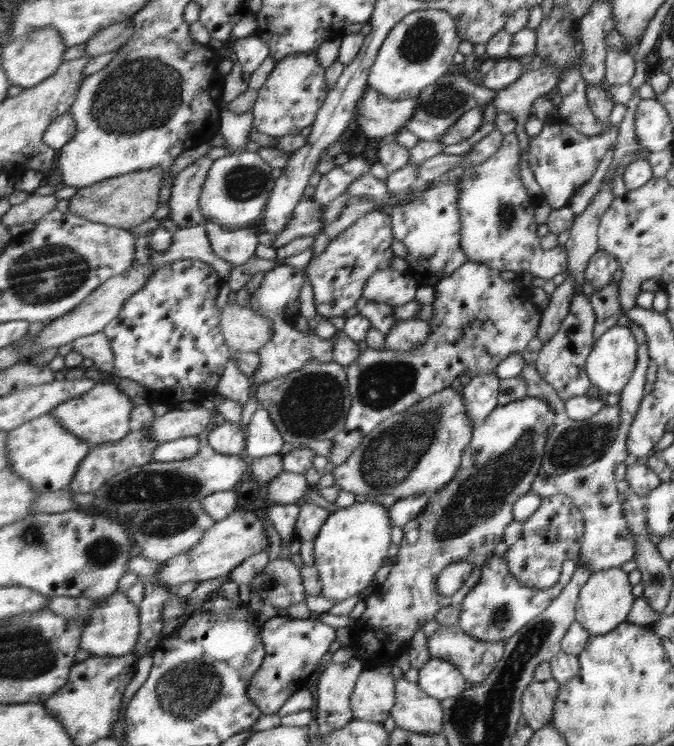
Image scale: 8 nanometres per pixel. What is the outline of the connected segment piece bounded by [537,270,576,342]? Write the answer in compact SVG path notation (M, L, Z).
M568 270L565 271L564 276L564 282L560 286L556 286L555 291L550 296L548 306L543 309L544 314L542 316L540 330L537 333L537 337L542 342L548 342L558 332L562 320L568 314L572 300L572 291L574 291L576 282L572 280L572 276L570 276Z

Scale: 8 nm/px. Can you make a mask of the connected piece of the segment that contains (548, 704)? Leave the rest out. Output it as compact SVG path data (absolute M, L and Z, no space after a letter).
M553 679L533 681L522 692L520 710L526 724L533 730L546 726L554 716L554 706L561 684Z

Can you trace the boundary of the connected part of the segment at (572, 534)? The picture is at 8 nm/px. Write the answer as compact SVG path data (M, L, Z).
M556 493L542 497L538 509L525 520L522 529L520 539L509 546L506 552L509 570L521 586L532 587L534 590L552 587L560 577L564 562L578 559L585 537L584 514L570 501L568 495Z

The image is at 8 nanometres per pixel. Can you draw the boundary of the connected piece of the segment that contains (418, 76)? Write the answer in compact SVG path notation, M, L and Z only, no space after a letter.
M426 9L410 13L402 18L398 25L388 34L386 42L383 43L374 66L370 68L369 88L388 97L390 100L416 97L422 88L428 84L434 84L452 64L452 56L458 52L460 35L457 32L457 24L454 24L453 15L444 10Z

